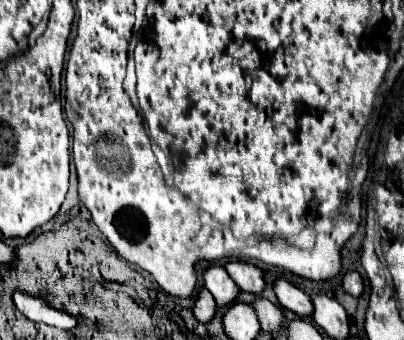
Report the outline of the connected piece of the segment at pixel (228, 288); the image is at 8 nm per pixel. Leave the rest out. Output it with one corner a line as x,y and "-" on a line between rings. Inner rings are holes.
221,266
207,268
203,272
203,284
211,292
215,304
219,308
225,304
231,304
235,300
235,296
239,294
237,284
233,284
233,280
229,280
229,274

